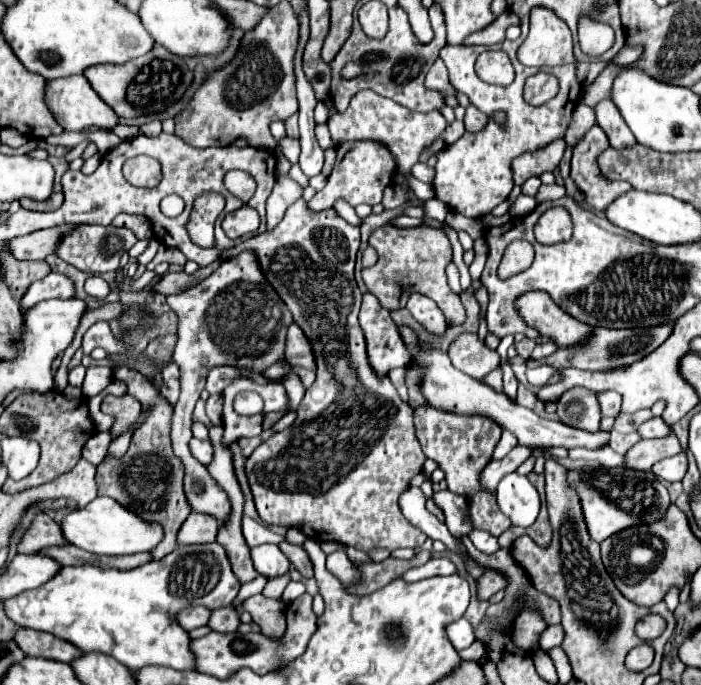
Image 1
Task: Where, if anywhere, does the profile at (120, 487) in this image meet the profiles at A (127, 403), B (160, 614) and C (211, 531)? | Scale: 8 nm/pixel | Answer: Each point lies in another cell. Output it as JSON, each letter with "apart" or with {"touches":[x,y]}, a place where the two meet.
{"A":{"touches":[136,399]},"B":{"touches":[165,555]},"C":{"touches":[180,528]}}

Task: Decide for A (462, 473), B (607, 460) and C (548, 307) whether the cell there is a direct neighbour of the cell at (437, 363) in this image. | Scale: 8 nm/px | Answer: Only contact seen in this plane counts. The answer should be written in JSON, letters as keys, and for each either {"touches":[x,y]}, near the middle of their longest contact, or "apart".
{"A":{"touches":[468,414]},"B":{"touches":[588,447]},"C":"apart"}

